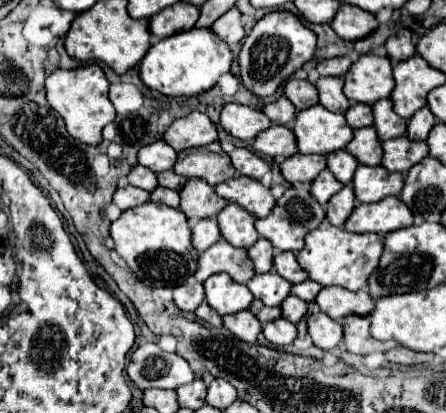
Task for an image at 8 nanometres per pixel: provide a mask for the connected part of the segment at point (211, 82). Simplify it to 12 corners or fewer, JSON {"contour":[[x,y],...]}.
{"contour":[[209,28],[153,44],[139,78],[195,96],[229,72],[233,54]]}

